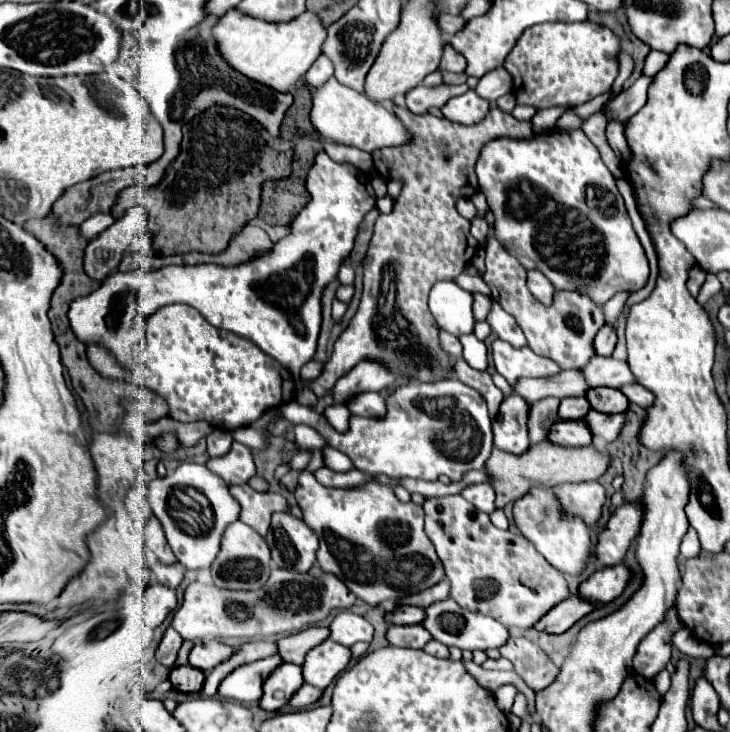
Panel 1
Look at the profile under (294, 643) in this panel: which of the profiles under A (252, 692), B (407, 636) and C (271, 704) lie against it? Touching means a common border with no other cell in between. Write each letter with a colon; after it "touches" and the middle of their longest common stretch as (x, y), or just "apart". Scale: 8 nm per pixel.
A: touches (281, 657)
B: apart
C: touches (293, 663)

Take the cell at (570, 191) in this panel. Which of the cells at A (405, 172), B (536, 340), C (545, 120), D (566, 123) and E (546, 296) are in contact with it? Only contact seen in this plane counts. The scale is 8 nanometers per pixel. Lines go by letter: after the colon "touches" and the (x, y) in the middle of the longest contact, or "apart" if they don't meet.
A: touches (485, 144)
B: touches (510, 253)
C: touches (545, 131)
D: touches (567, 131)
E: touches (544, 275)

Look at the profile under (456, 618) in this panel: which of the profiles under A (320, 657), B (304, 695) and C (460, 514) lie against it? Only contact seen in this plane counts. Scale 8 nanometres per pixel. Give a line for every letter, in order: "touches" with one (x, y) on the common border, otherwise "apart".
A: apart
B: apart
C: touches (476, 611)

